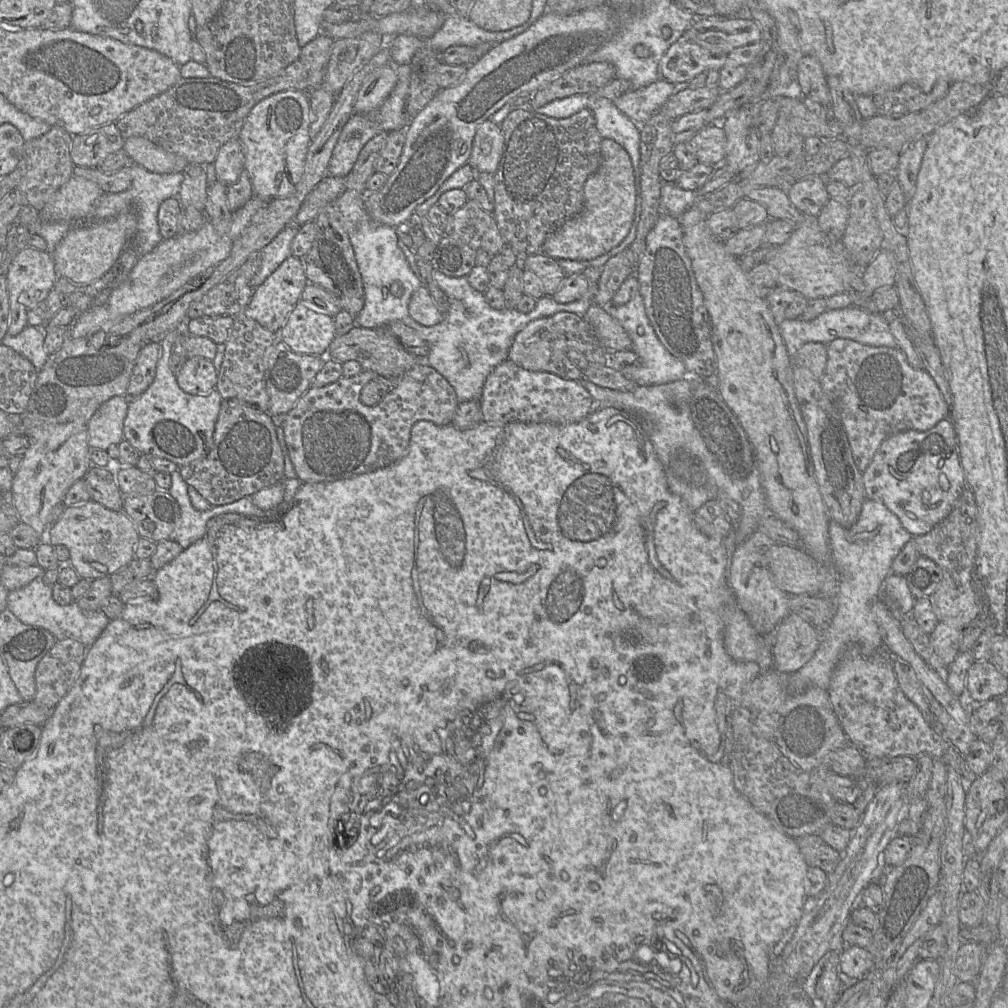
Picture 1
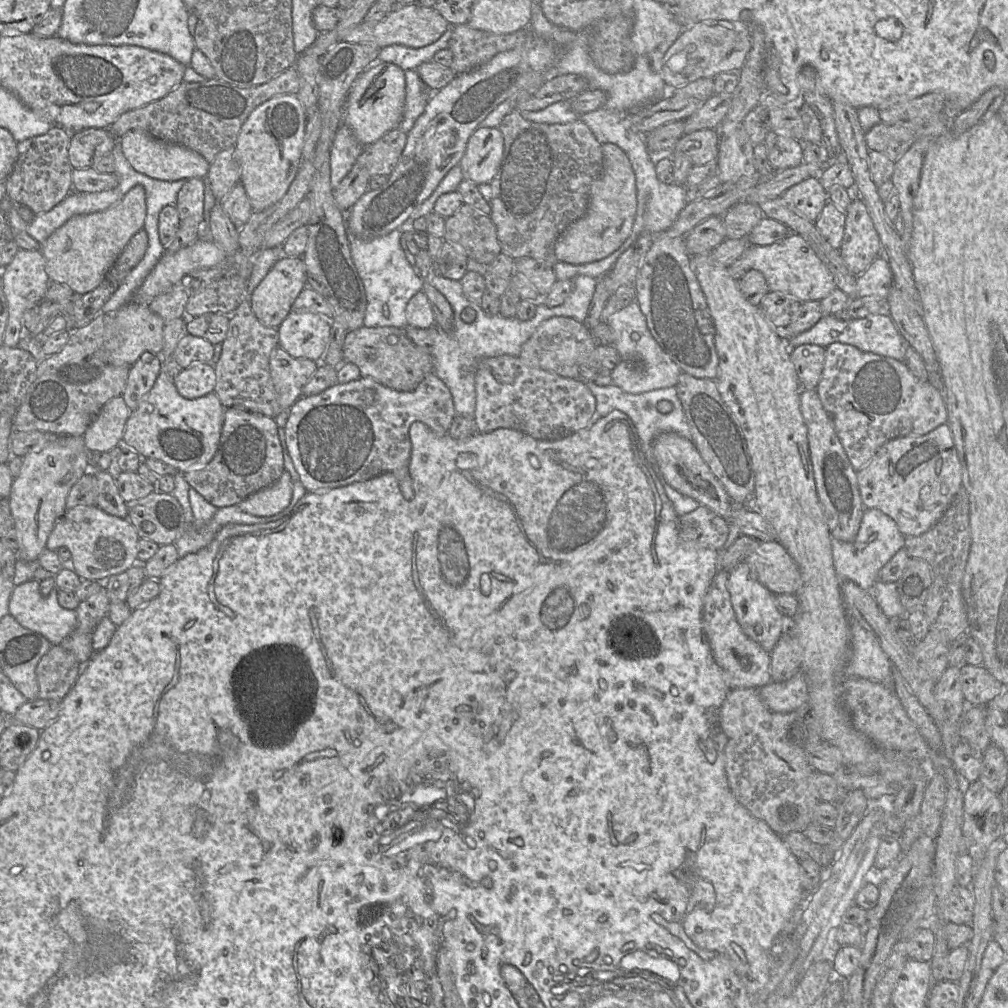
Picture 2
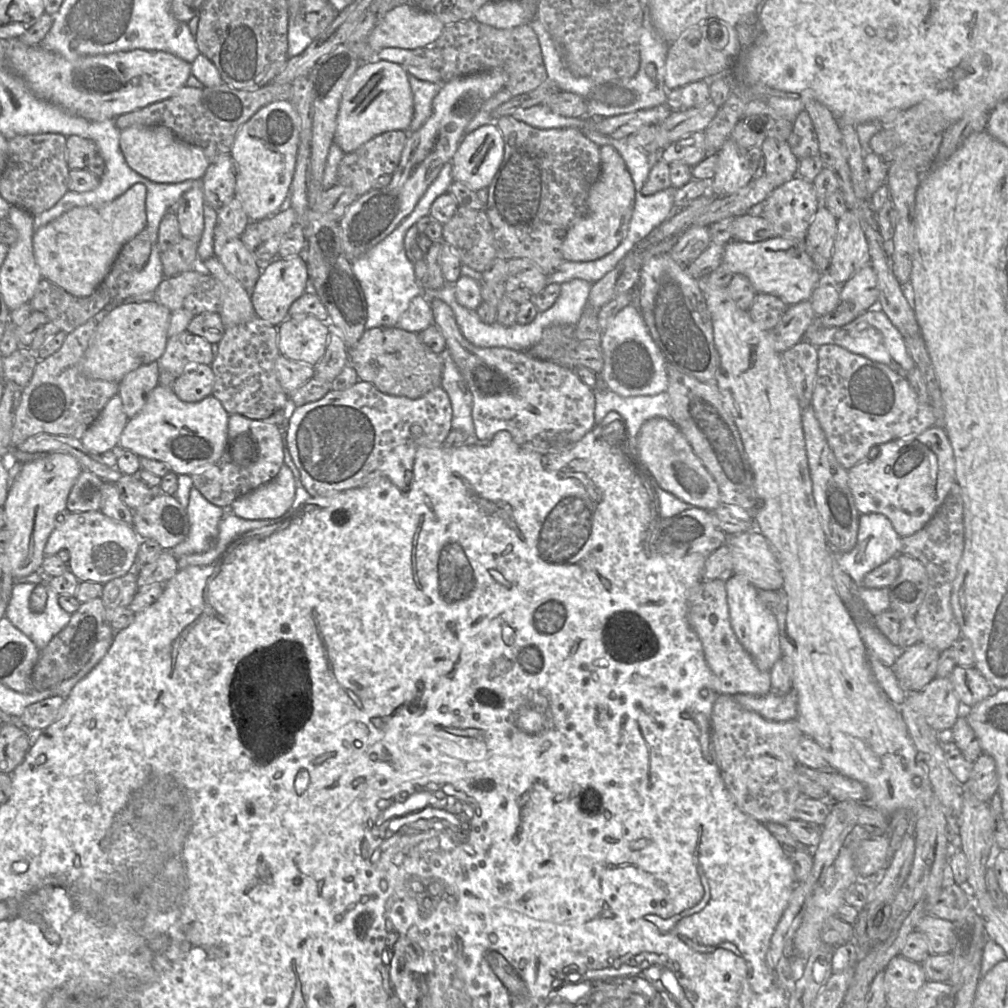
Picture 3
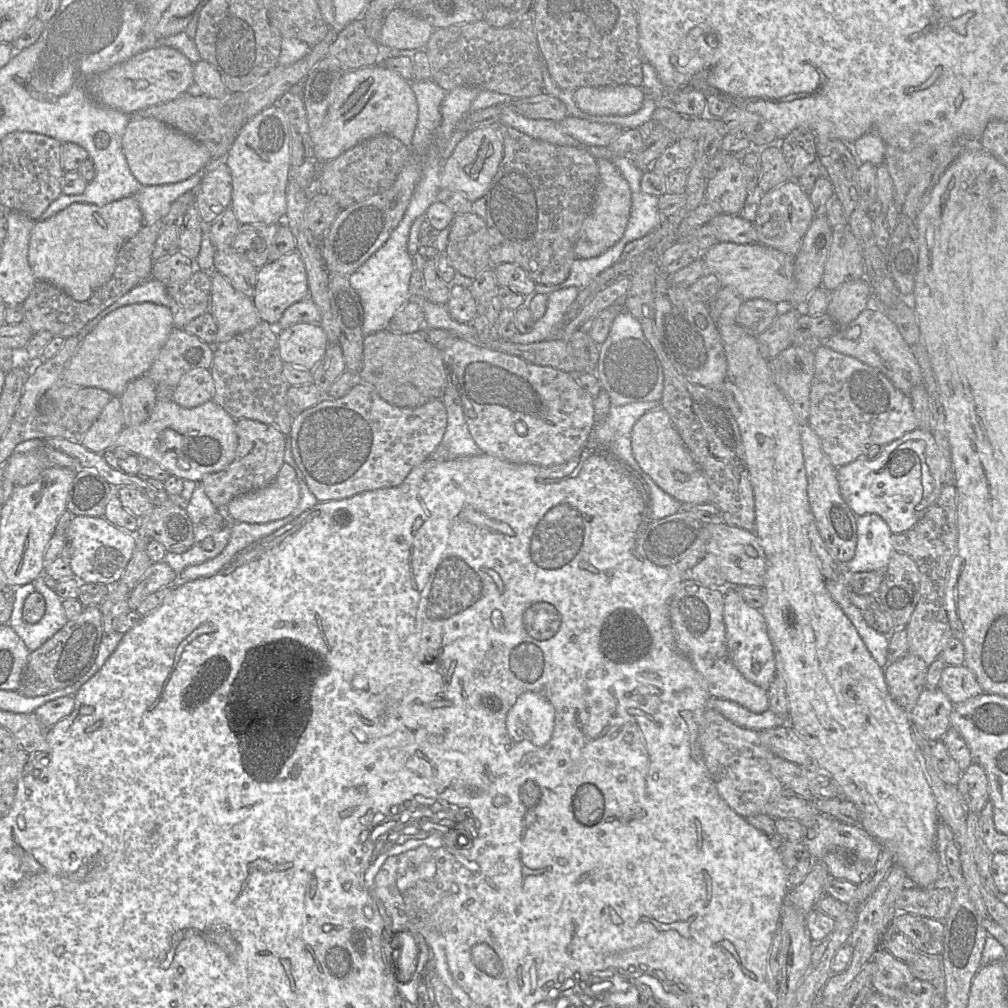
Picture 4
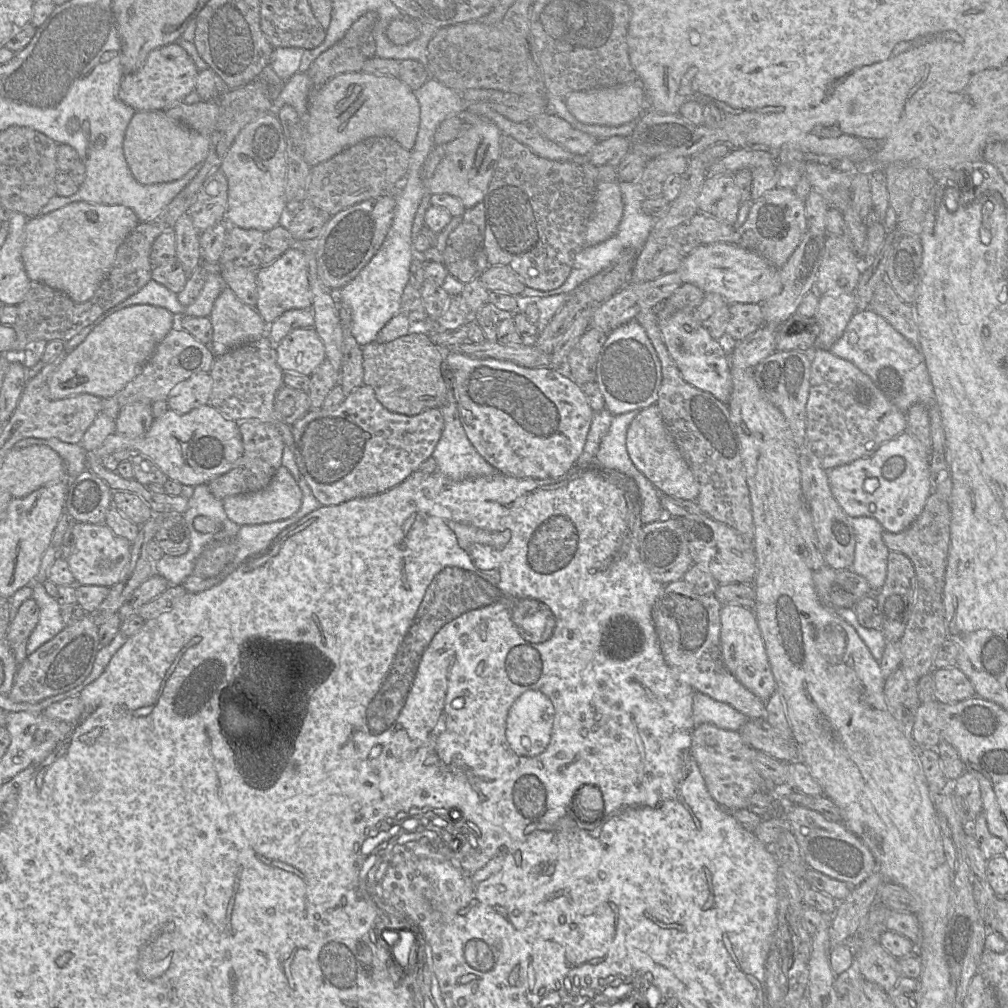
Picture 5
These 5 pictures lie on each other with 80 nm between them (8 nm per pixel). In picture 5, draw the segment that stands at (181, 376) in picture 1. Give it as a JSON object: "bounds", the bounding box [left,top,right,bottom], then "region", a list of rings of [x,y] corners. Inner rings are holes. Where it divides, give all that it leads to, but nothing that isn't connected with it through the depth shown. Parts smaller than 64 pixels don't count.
{"bounds":[167,372,212,414],"region":[[[199,372],[180,382],[167,398],[168,409],[185,414],[202,405],[209,404],[212,377]]]}

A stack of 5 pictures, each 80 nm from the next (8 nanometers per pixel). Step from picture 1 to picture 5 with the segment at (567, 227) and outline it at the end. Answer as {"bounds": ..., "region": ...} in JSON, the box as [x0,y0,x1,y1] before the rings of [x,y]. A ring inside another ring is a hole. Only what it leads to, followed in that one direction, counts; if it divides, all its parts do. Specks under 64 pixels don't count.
{"bounds":[585,182,623,246],"region":[[[597,182],[593,213],[588,221],[585,246],[599,244],[613,236],[623,216],[623,199],[619,182]]]}

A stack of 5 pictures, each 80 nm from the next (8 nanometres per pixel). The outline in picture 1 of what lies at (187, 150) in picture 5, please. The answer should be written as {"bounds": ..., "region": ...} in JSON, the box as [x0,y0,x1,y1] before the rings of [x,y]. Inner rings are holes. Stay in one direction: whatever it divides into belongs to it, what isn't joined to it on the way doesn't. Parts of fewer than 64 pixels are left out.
{"bounds":[123,137,190,174],"region":[[[144,137],[126,138],[123,150],[133,164],[158,174],[184,172],[190,165],[185,158],[166,151]]]}

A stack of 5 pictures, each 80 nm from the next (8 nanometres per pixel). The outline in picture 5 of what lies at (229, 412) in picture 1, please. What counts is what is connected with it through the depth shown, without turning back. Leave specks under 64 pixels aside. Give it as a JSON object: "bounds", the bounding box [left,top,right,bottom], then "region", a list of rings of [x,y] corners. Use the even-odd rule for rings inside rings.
{"bounds":[207,420,285,500],"region":[[[258,420],[239,422],[243,454],[238,463],[228,472],[213,478],[207,483],[211,493],[219,500],[226,497],[258,492],[265,489],[282,465],[285,443],[276,426]]]}

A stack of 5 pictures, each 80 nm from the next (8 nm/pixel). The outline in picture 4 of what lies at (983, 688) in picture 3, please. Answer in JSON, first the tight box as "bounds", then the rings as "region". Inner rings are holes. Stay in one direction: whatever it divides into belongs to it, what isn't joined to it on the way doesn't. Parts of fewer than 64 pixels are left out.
{"bounds":[938,666,984,704],"region":[[[946,666],[938,688],[953,704],[965,702],[984,693],[976,676],[965,666]]]}

